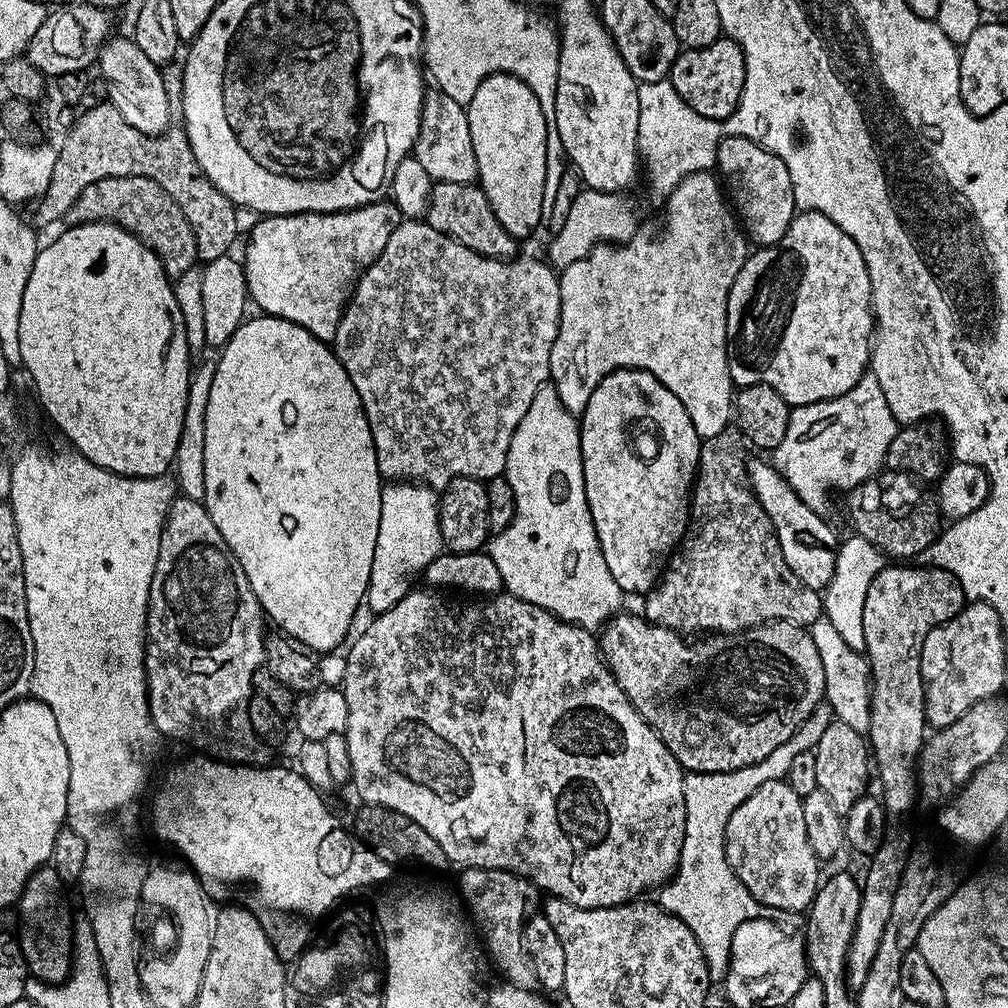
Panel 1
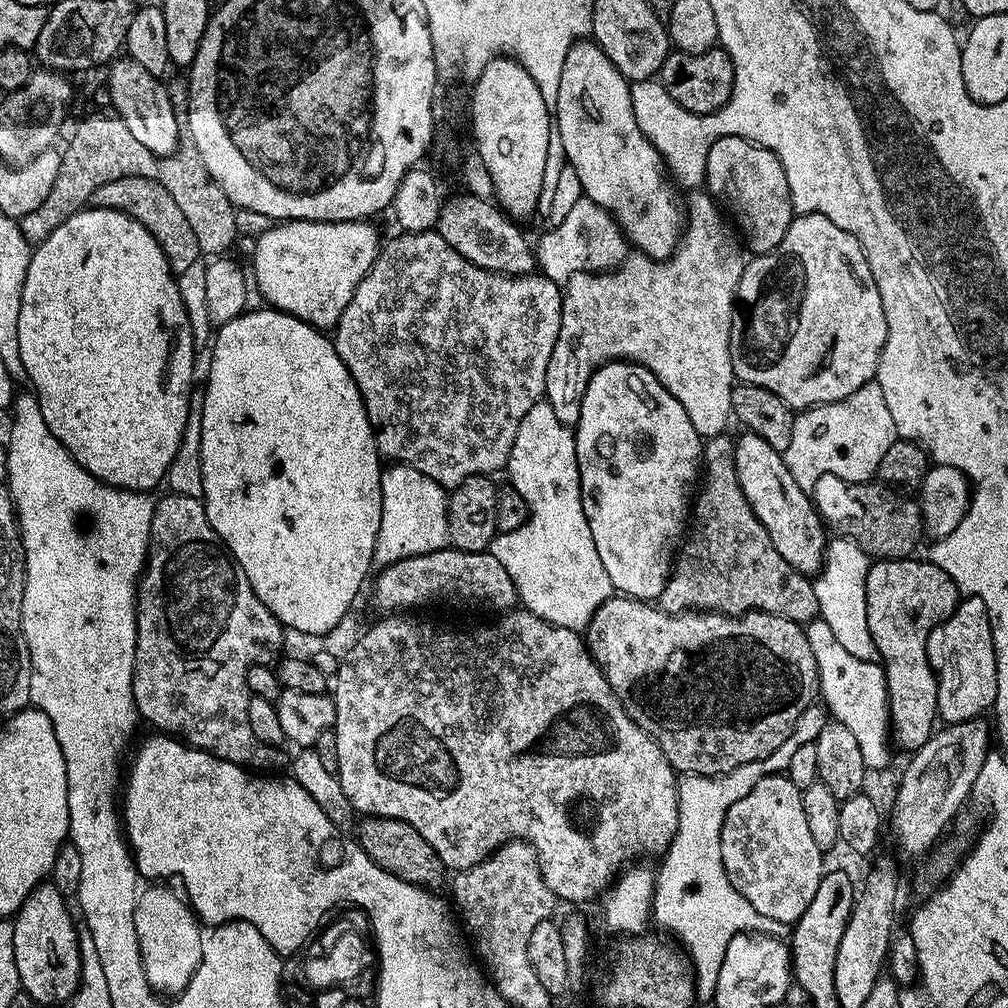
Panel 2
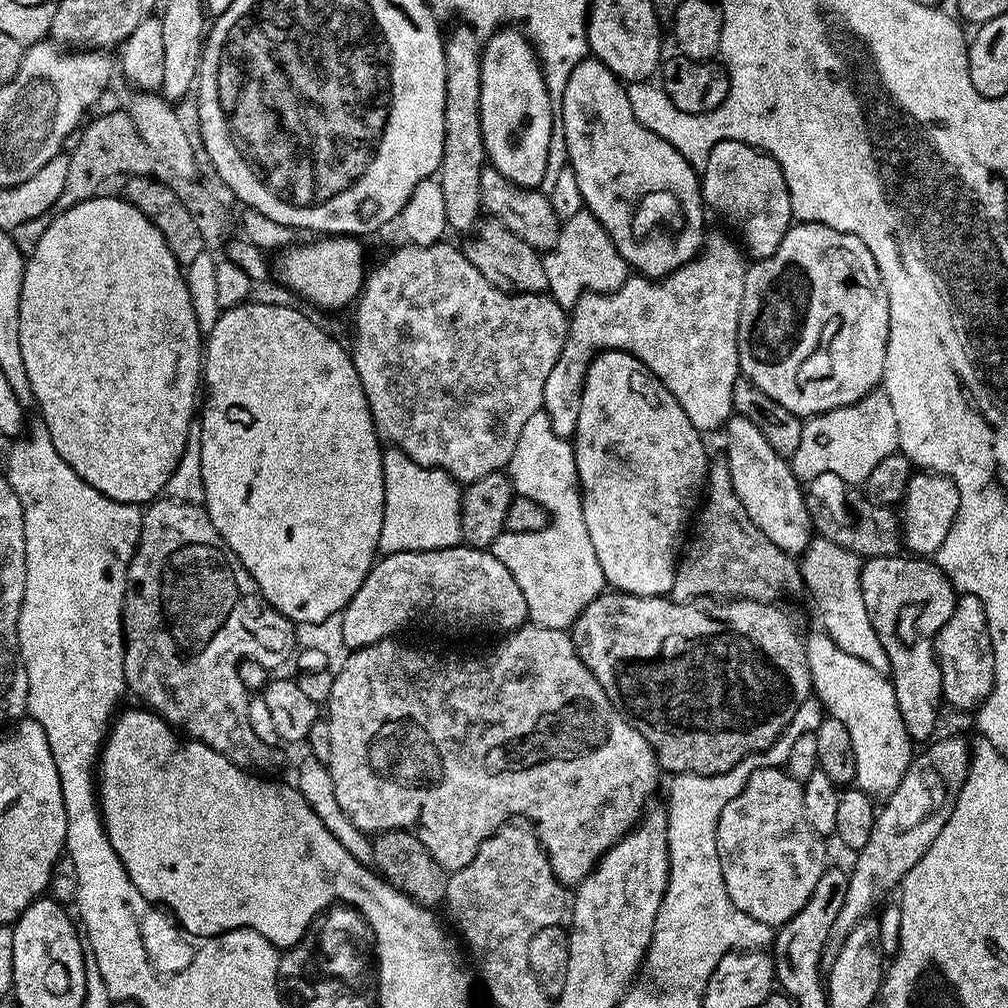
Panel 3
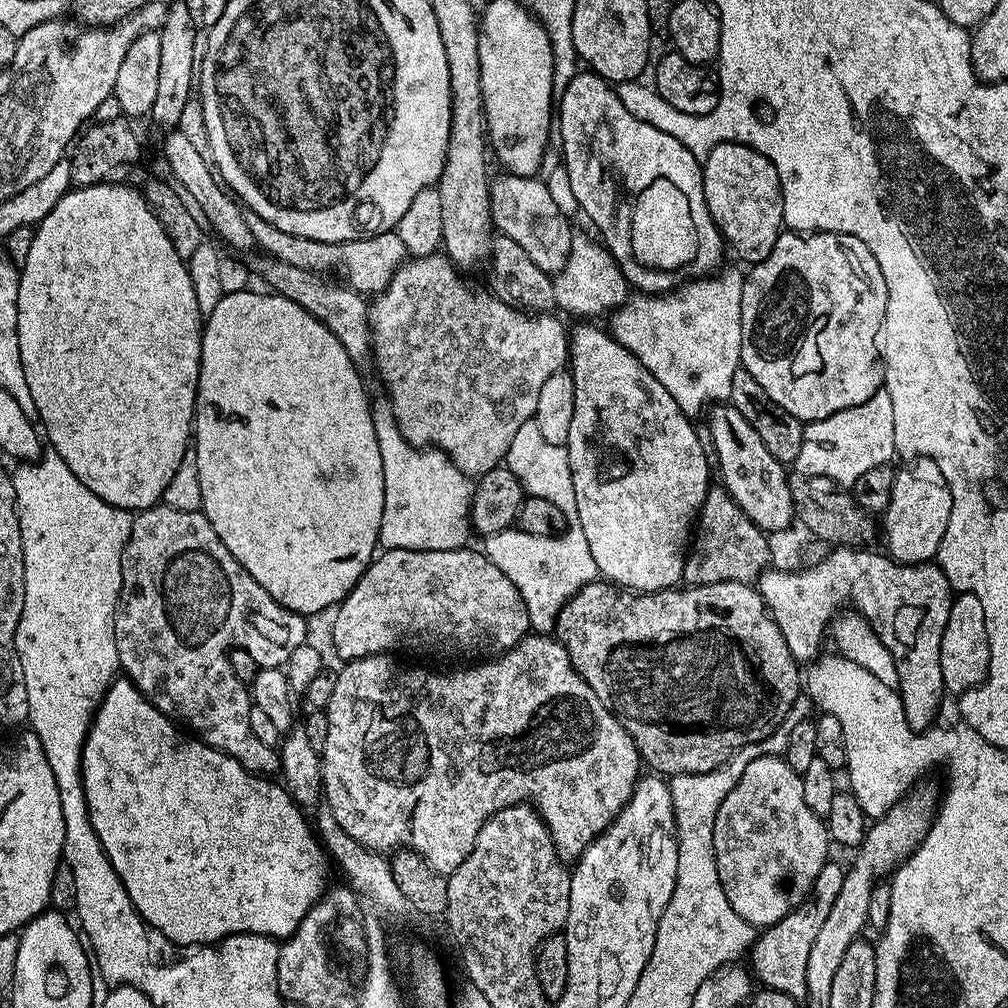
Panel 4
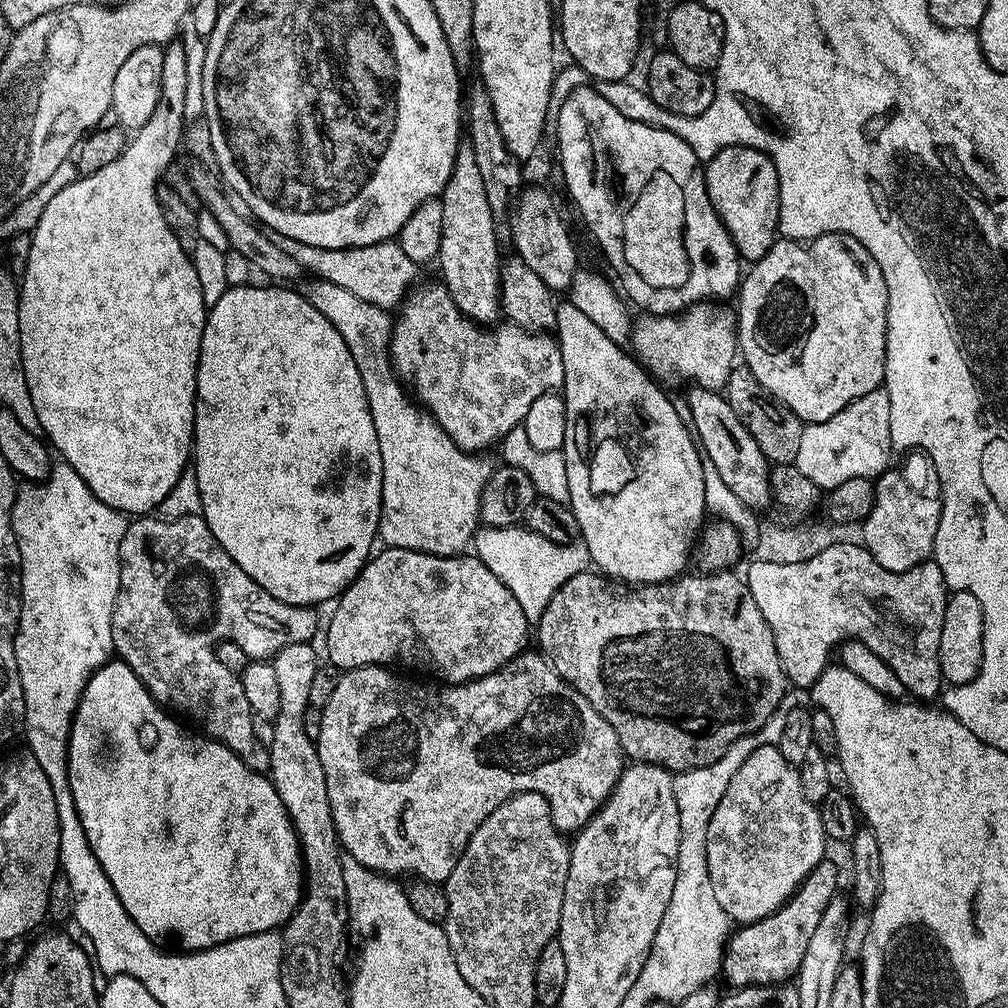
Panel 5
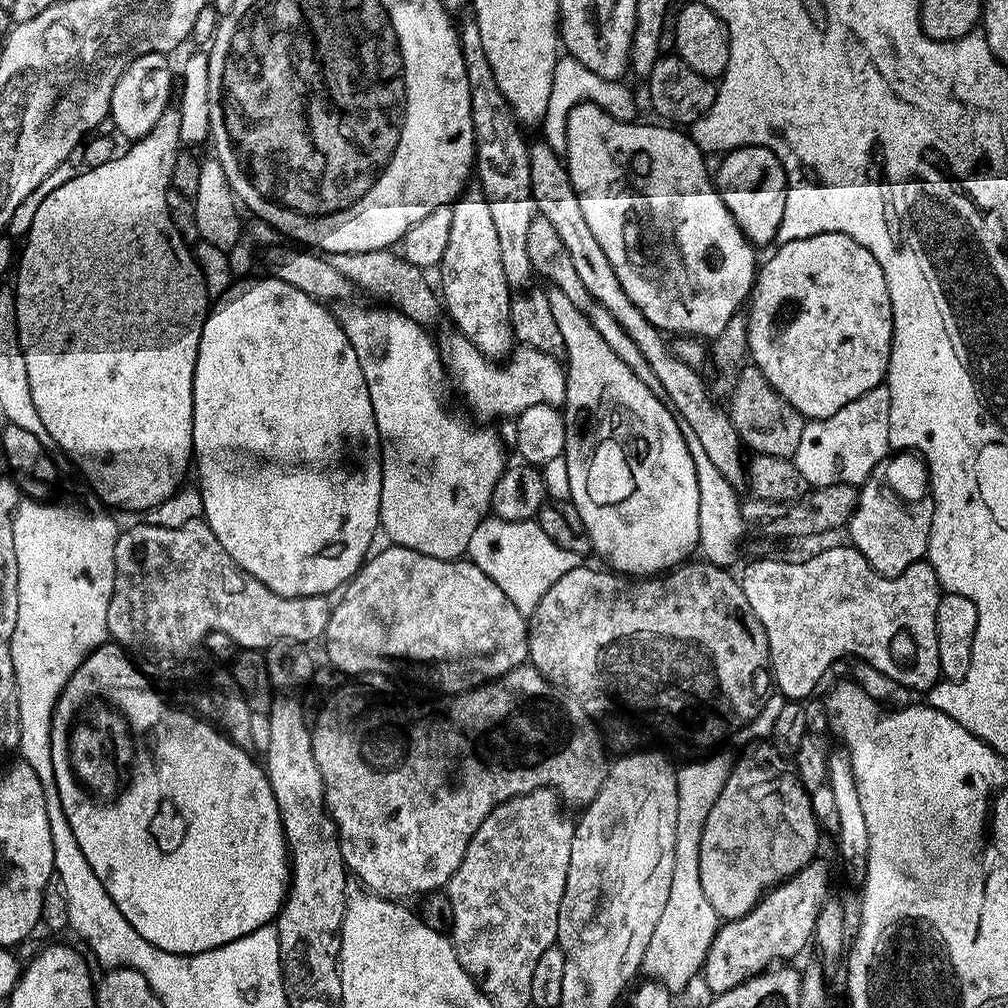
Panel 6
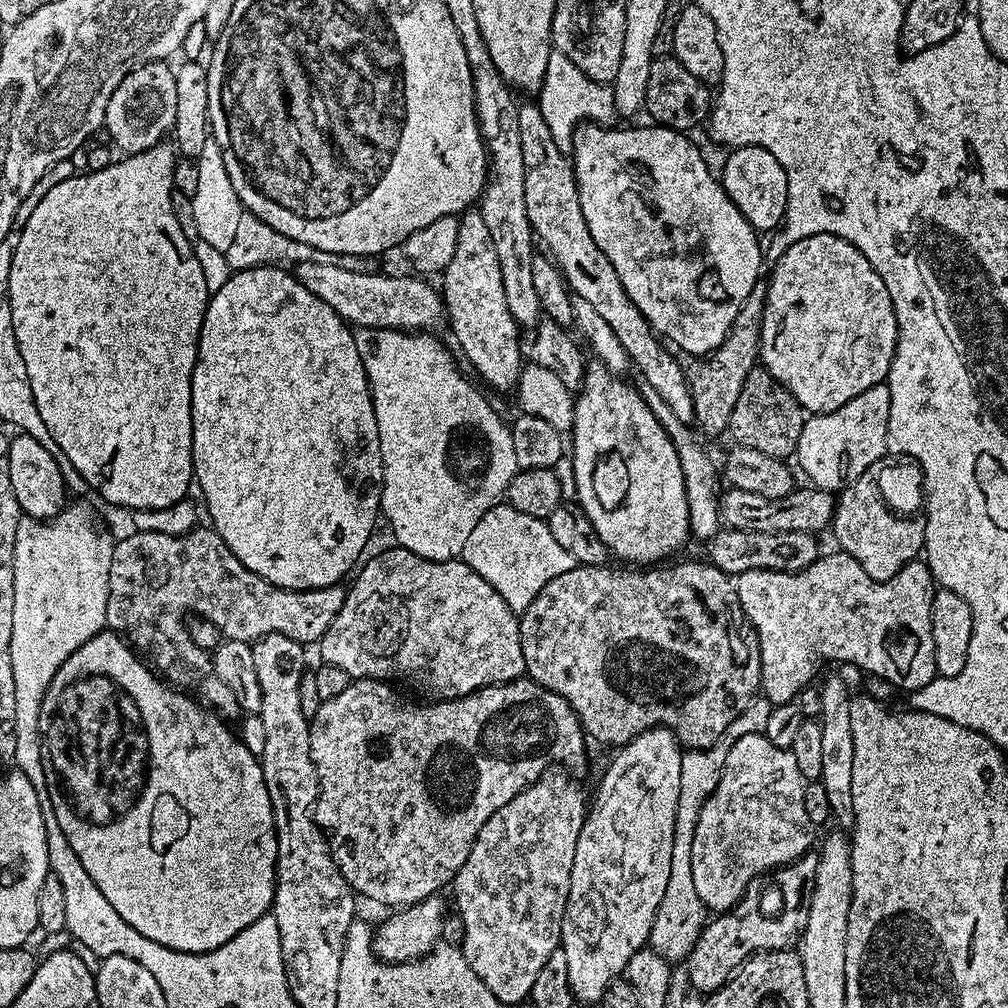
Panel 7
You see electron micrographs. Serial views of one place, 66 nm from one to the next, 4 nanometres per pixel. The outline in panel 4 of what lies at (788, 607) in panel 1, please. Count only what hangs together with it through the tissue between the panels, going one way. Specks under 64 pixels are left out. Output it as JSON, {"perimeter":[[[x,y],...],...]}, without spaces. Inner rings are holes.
{"perimeter":[[[709,487],[704,504],[700,508],[699,517],[694,525],[694,539],[691,541],[684,558],[683,583],[688,586],[722,582],[752,584],[759,581],[761,572],[769,567],[770,558],[767,535],[735,504],[724,487]]]}

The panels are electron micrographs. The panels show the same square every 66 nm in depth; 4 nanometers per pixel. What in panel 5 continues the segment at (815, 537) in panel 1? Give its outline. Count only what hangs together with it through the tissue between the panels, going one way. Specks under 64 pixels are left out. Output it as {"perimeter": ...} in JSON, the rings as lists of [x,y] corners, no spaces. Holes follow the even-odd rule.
{"perimeter":[[[696,385],[687,390],[690,412],[688,416],[701,451],[712,460],[721,479],[740,502],[755,512],[762,512],[762,509],[768,504],[771,505],[773,501],[770,482],[771,463],[737,418],[725,395],[715,389]]]}

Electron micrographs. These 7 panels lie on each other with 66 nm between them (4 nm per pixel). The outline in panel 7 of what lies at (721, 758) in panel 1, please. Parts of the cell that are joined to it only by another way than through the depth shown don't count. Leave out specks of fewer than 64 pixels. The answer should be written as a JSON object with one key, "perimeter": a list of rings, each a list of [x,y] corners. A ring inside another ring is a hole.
{"perimeter":[[[688,560],[685,564],[672,564],[669,568],[652,566],[647,570],[634,570],[638,572],[631,572],[633,569],[628,566],[612,567],[582,564],[567,570],[564,574],[546,582],[528,608],[519,613],[522,658],[527,679],[566,698],[566,702],[580,719],[585,733],[591,739],[593,736],[600,744],[623,746],[651,728],[670,729],[681,745],[688,750],[703,750],[721,743],[730,725],[743,716],[748,705],[757,699],[760,692],[760,644],[756,640],[756,631],[744,617],[744,611],[736,593],[735,579],[712,564],[707,562],[699,564],[696,560]]]}

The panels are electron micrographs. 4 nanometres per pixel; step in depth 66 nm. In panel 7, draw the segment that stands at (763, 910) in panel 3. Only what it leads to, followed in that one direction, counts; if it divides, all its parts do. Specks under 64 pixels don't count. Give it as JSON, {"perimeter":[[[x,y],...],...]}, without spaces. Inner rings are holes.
{"perimeter":[[[745,731],[744,735],[735,737],[728,744],[722,778],[718,778],[718,786],[714,786],[698,814],[690,850],[694,890],[698,890],[698,898],[702,898],[709,913],[728,912],[743,898],[744,891],[751,884],[777,868],[794,863],[811,849],[808,847],[812,844],[812,832],[808,829],[808,804],[804,801],[804,788],[806,781],[798,771],[798,762],[792,751],[774,746],[763,731]]]}

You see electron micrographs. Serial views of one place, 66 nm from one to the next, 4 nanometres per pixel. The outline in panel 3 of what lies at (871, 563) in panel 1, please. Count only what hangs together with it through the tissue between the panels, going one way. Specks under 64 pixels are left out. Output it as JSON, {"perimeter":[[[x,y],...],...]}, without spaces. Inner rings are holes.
{"perimeter":[[[820,535],[810,540],[799,561],[807,595],[812,595],[816,612],[820,615],[819,627],[827,636],[834,638],[834,642],[842,646],[846,654],[866,662],[866,666],[874,666],[874,670],[888,674],[891,670],[890,659],[887,658],[874,627],[865,619],[860,585],[861,565],[861,557],[851,547],[835,544]]]}

